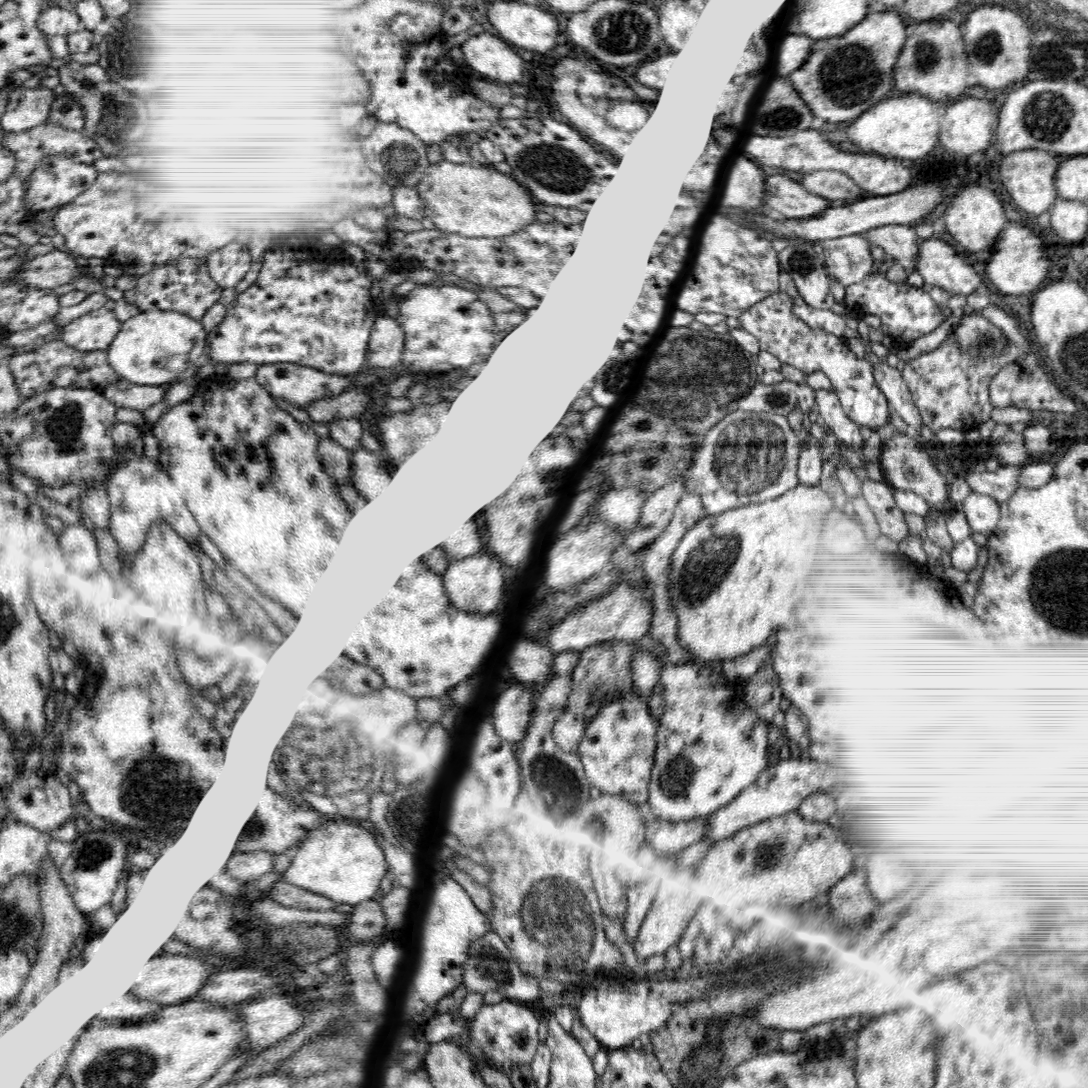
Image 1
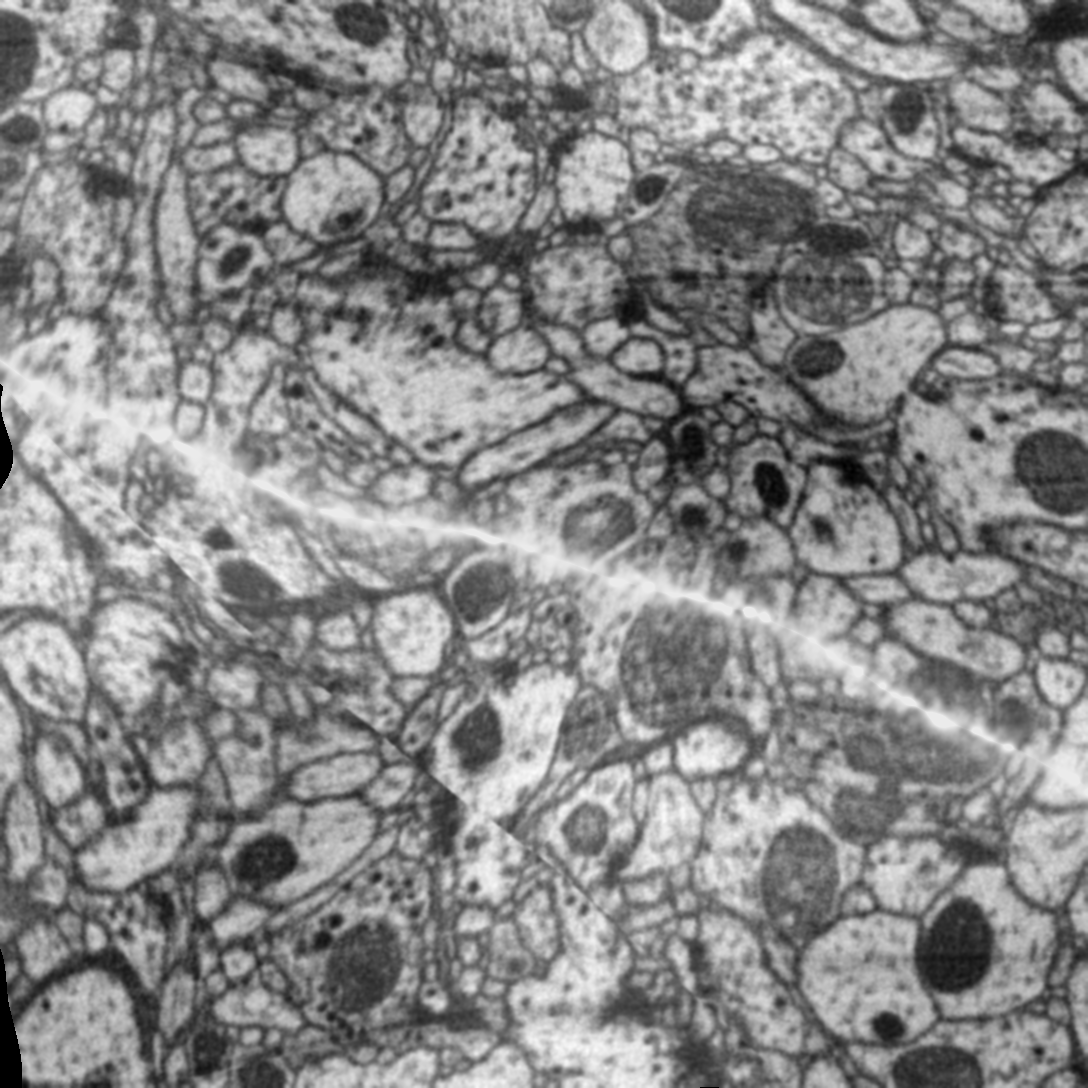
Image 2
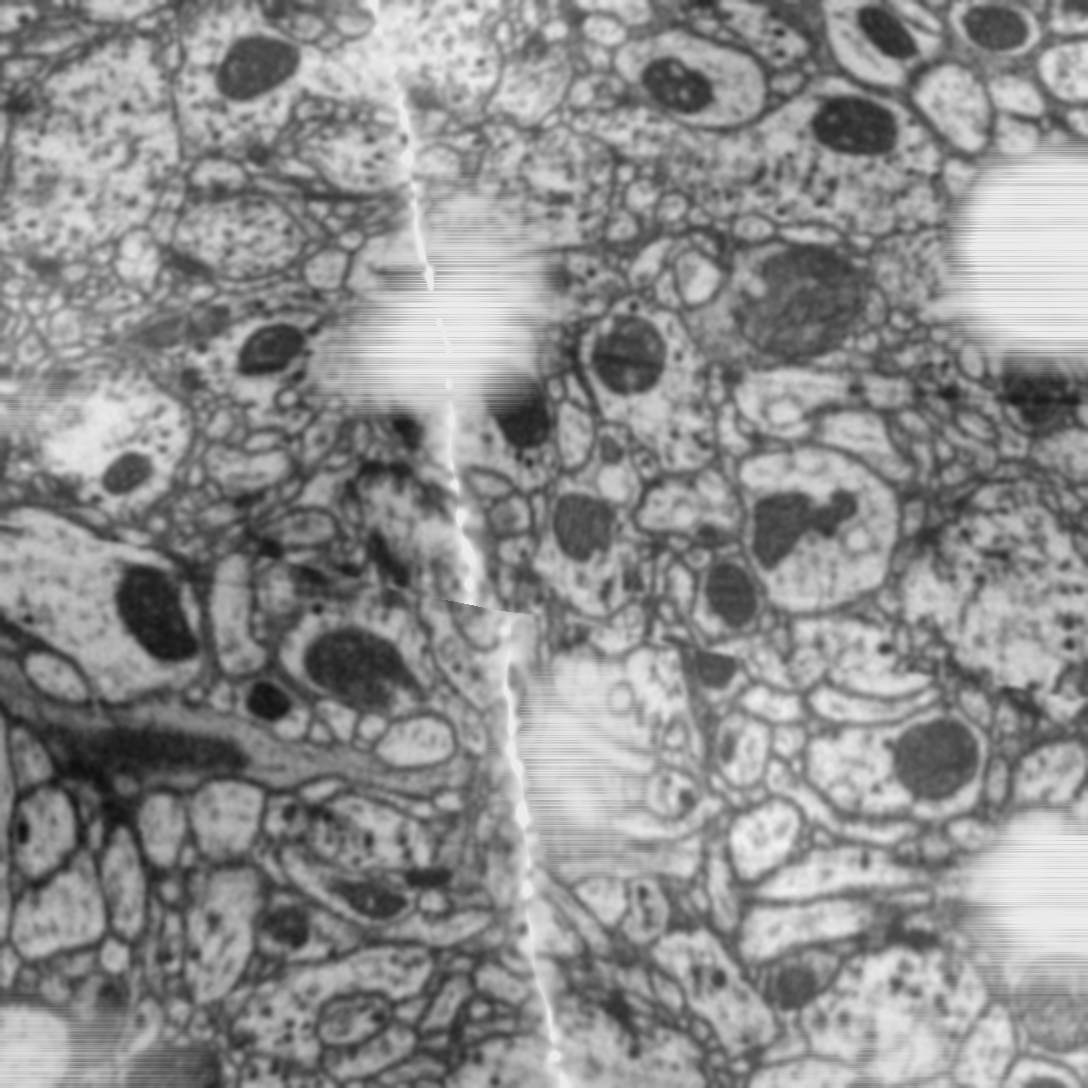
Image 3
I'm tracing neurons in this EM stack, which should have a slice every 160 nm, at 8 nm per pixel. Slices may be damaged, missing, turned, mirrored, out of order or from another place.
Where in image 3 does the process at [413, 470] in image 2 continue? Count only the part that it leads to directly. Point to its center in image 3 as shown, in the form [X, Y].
[518, 513]

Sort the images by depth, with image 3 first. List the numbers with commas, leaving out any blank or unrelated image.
3, 1, 2

